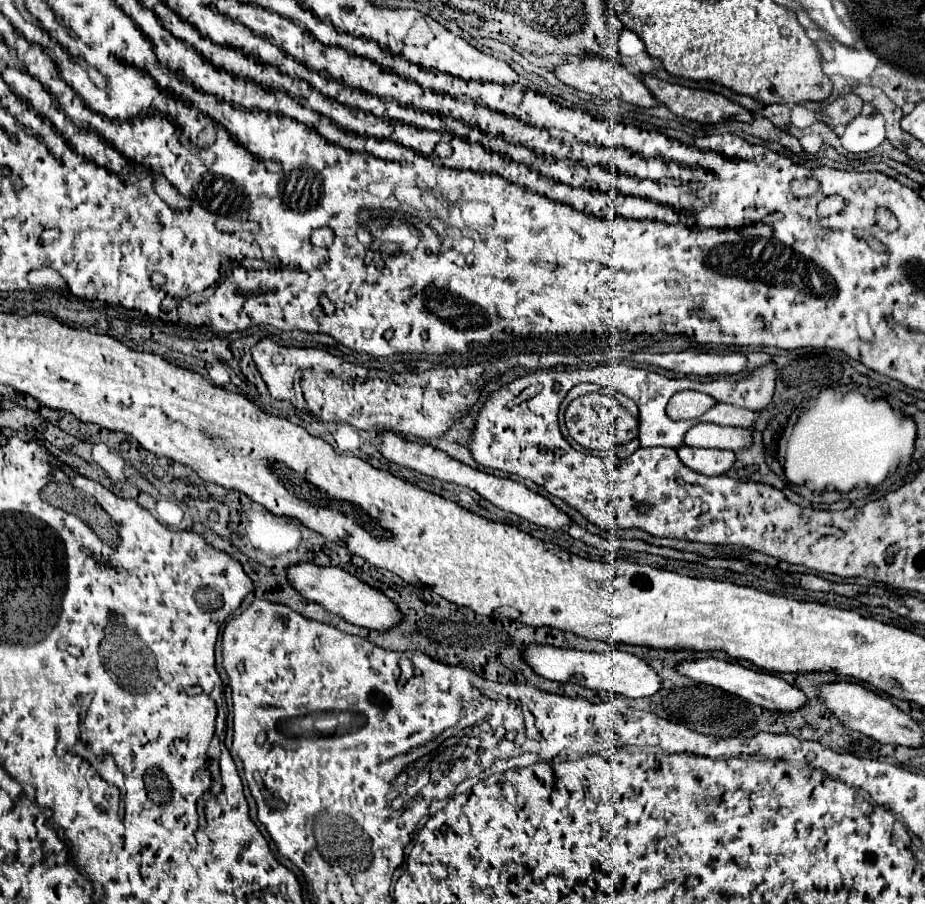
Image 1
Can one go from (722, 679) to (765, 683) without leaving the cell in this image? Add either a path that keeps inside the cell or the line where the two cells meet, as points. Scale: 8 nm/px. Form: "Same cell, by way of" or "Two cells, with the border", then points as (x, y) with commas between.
Same cell, by way of (745, 678)

